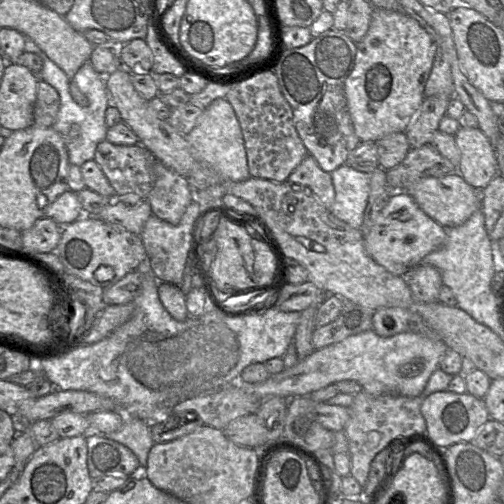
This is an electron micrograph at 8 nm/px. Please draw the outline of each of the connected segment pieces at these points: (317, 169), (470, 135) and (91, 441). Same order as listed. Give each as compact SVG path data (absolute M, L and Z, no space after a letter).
M310 154L291 172L287 181L291 185L308 188L331 211L335 198L331 174L325 172Z
M460 127L454 136L460 151L457 172L474 189L483 190L498 174L492 142L478 127Z
M92 434L85 438L87 465L93 480L115 474L130 476L139 467L137 456L125 445L102 434Z

